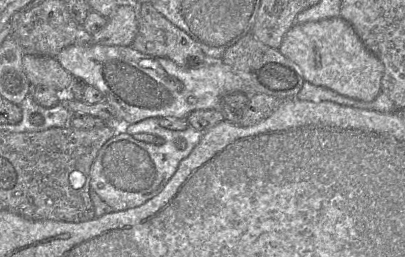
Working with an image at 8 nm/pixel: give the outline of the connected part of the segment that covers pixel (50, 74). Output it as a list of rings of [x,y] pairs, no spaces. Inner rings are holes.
[[[24,54],[23,67],[32,87],[51,87],[62,95],[68,95],[73,75],[56,58]]]

